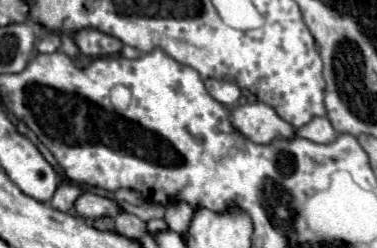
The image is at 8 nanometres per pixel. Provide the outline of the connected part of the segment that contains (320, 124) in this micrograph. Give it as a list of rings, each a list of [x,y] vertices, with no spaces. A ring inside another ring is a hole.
[[[313,118],[309,124],[305,124],[303,128],[299,128],[297,134],[301,138],[307,138],[307,140],[317,142],[317,144],[329,144],[329,142],[333,142],[337,138],[337,132],[329,124],[327,118]]]

